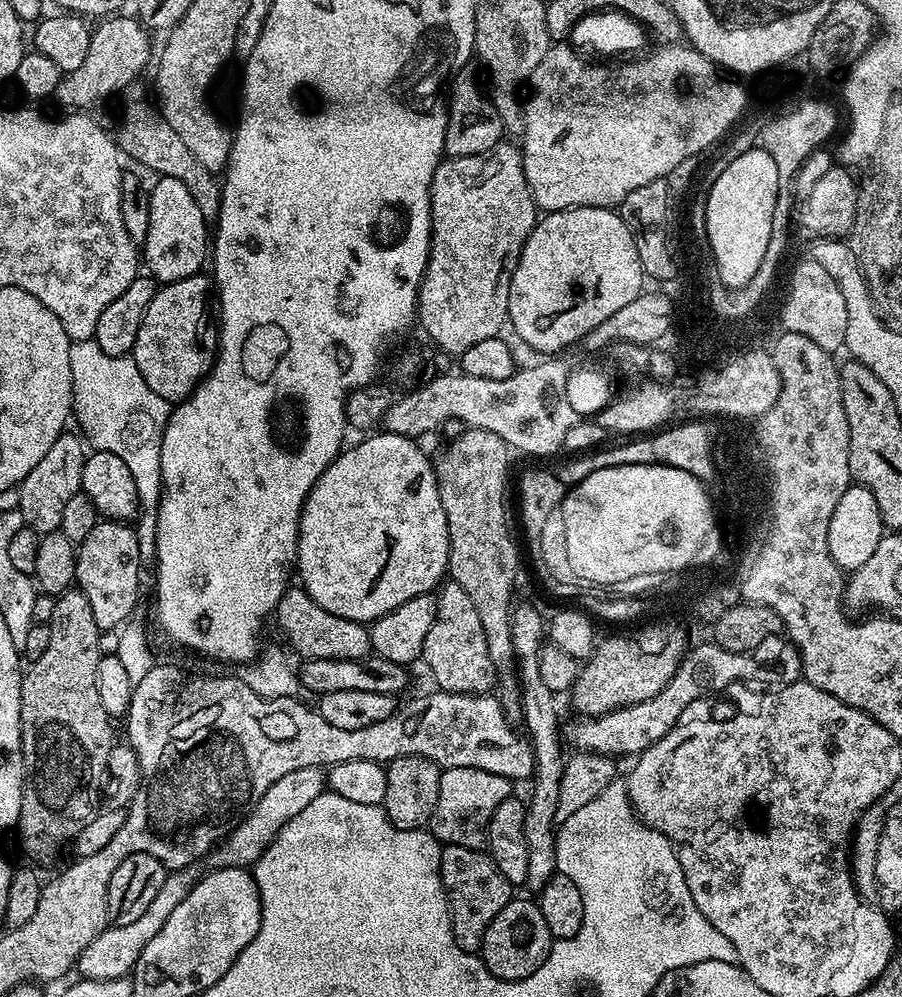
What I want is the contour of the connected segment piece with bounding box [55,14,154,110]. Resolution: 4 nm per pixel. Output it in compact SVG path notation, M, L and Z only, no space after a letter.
M113 14L99 21L100 25L92 28L92 37L90 38L90 50L86 54L86 59L82 62L82 66L78 66L78 70L61 75L58 86L56 87L55 99L61 100L68 110L92 110L99 100L108 100L115 94L119 88L124 88L144 67L148 64L148 59L153 59L154 48L152 52L152 40L149 29L140 23L139 19L133 18L131 15Z

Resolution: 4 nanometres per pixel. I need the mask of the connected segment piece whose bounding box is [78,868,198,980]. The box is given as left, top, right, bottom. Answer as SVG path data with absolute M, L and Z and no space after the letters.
M192 868L169 871L158 889L158 894L154 894L150 906L146 906L146 910L138 917L138 922L130 922L127 926L112 924L100 932L98 938L94 938L94 942L90 942L86 950L82 950L78 961L79 975L86 980L125 979L129 975L128 971L136 963L141 963L146 942L150 942L150 938L154 938L154 934L162 930L166 918L170 918L170 910L174 910L174 906L178 906L178 902L182 902L182 898L190 894L198 879L197 873L194 873Z

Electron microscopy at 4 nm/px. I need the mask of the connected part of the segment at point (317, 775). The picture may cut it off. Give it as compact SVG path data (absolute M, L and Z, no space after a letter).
M319 764L314 766L302 766L302 770L290 770L290 774L278 778L262 798L244 815L243 820L236 825L233 832L228 833L225 840L220 841L211 852L208 853L207 863L212 863L213 869L218 868L246 868L251 869L258 858L262 858L273 842L278 838L278 834L290 822L290 818L302 814L314 798L318 798L326 790L326 772Z

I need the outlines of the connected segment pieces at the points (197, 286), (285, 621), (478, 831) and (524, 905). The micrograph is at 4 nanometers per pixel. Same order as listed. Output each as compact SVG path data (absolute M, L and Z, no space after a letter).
M197 274L157 287L154 302L146 306L146 318L138 326L138 338L130 353L138 370L142 370L142 378L146 378L146 386L169 402L187 400L216 362L218 324L213 309L212 312L208 309L214 284L205 276Z
M300 586L289 587L284 593L276 607L274 620L280 623L293 650L304 660L362 660L372 652L372 637L365 625L350 618L338 618L338 614L330 614L330 610L322 610L322 606L318 606L318 602L314 602L314 598Z
M446 768L438 782L438 803L434 806L430 831L441 845L453 844L483 849L488 843L490 818L498 810L498 802L513 795L513 781L504 776L473 768Z
M514 898L506 906L502 906L502 910L498 910L498 918L494 918L490 926L486 926L478 955L490 970L490 974L503 980L521 980L532 976L534 970L538 970L538 966L548 960L553 939L550 926L546 926L546 918L542 918L539 903L535 899Z

